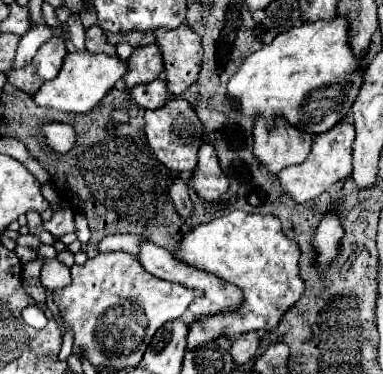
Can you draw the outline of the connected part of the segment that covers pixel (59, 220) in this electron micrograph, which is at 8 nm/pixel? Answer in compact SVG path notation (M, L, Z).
M59 208L49 222L43 222L43 228L51 232L55 238L61 238L67 232L75 232L73 212L69 208Z

